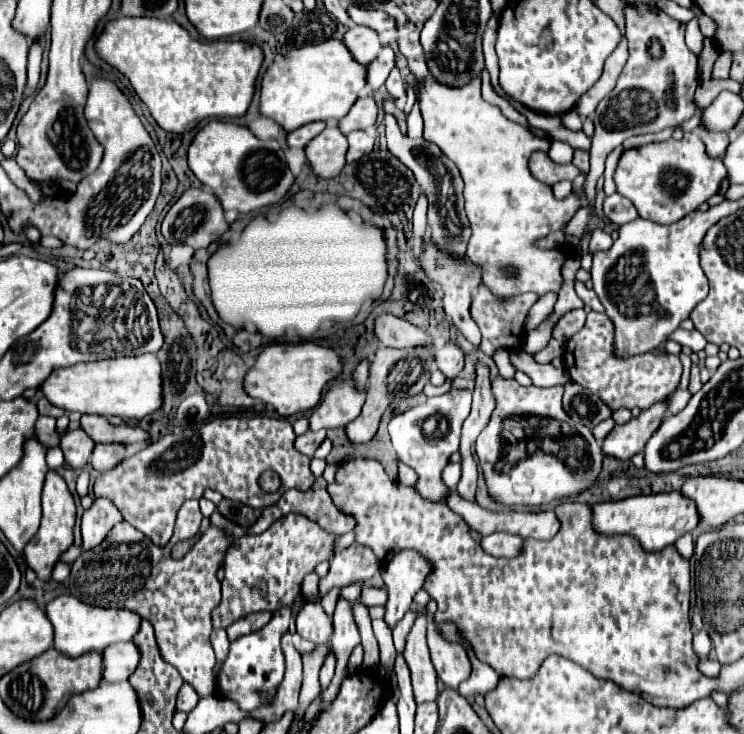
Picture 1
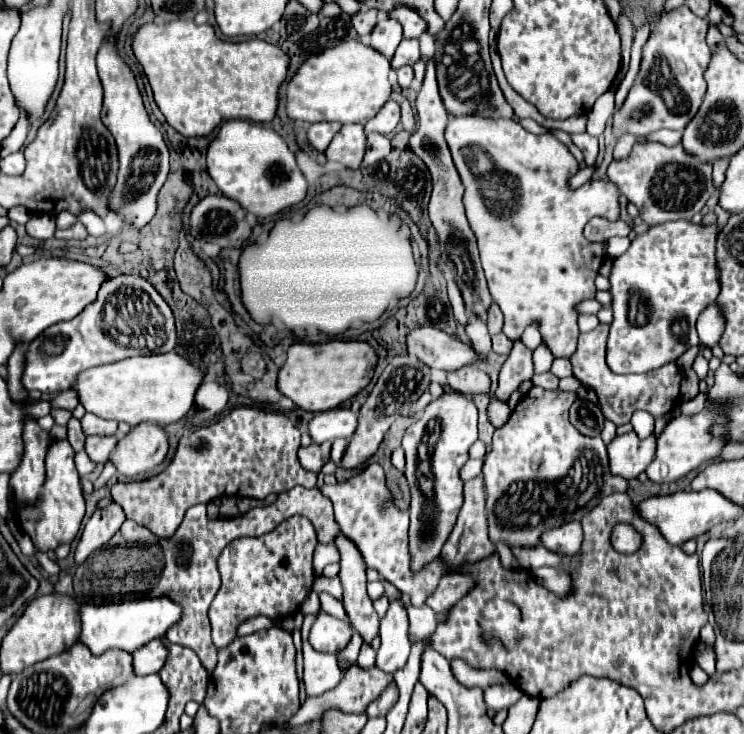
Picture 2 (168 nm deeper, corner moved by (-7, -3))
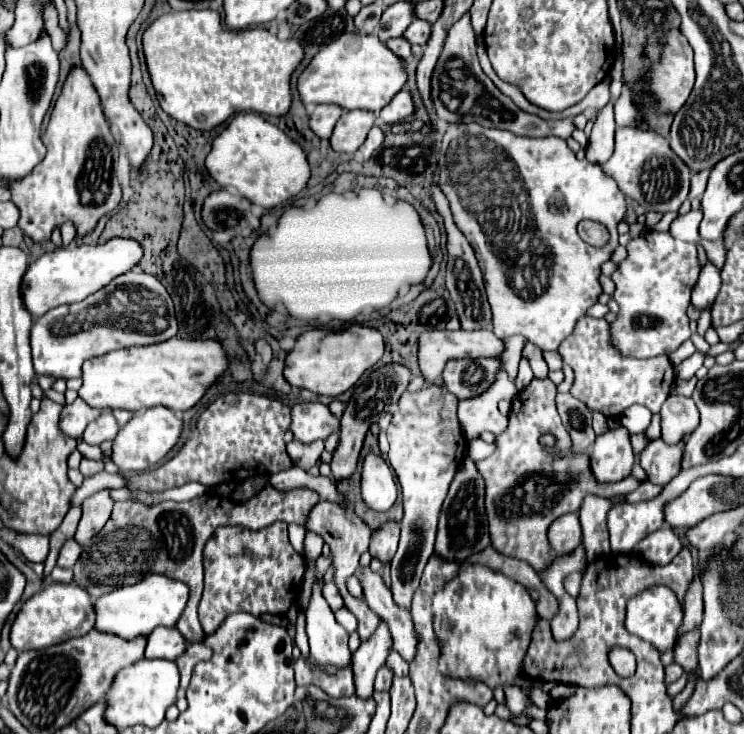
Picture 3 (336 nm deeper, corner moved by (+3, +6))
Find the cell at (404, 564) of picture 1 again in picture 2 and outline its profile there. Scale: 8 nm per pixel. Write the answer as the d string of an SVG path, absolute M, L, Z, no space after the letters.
M396 598L396 600L390 602L386 616L380 620L380 638L382 638L382 644L378 648L376 666L384 672L400 670L406 664L408 654L410 654L410 632L408 632L408 614L406 614L404 598Z

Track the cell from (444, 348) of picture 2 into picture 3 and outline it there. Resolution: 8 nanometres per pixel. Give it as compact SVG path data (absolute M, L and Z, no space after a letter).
M428 331L420 335L420 351L418 351L418 361L420 361L420 371L426 381L434 381L448 359L478 359L478 357L498 357L504 353L504 341L498 339L492 331Z

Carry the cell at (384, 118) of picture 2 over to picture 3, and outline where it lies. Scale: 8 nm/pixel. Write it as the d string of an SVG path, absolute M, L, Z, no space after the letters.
M408 89L400 91L400 95L396 95L392 99L392 103L388 103L380 111L380 119L384 119L386 123L400 123L412 115L414 115L414 101L412 101L412 93Z

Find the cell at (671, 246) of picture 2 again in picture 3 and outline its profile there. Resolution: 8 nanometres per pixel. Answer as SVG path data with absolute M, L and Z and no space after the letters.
M648 231L632 239L626 249L628 257L612 275L616 283L612 297L620 305L618 319L612 323L612 343L628 357L670 355L690 339L686 309L700 273L696 245L678 241L670 233Z

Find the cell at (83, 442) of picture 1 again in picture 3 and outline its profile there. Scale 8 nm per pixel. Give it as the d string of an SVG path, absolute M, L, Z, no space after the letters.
M102 413L96 421L92 421L86 427L82 439L88 445L100 445L102 441L112 441L116 437L116 433L118 433L118 423L116 423L114 415L112 413Z

